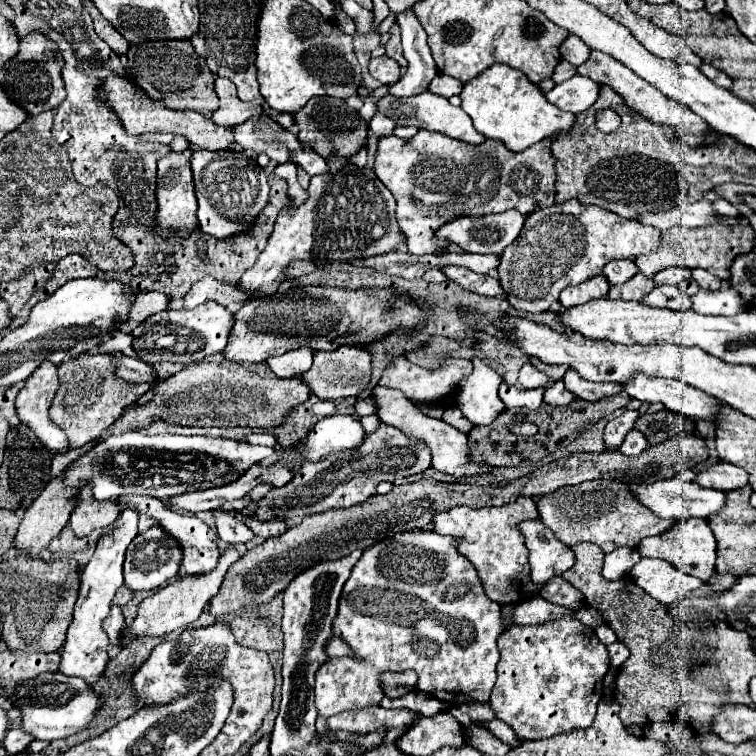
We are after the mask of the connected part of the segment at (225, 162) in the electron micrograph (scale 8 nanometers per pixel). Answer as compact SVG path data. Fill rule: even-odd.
M206 149L194 151L192 157L192 173L194 173L194 187L198 197L198 223L200 229L212 237L224 239L234 233L246 231L256 215L268 203L268 183L262 167L256 159L246 157L242 151L226 149L206 153Z

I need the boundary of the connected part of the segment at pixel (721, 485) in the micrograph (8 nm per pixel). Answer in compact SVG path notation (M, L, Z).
M716 461L696 476L695 482L702 487L718 491L732 491L748 483L748 473L726 461Z

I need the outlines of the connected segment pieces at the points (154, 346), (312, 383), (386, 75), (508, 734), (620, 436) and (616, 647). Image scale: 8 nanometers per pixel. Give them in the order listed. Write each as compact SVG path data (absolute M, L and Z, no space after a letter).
M206 301L190 311L180 309L180 311L166 311L166 313L156 313L154 317L142 321L138 329L134 329L132 337L132 349L138 353L138 357L144 363L192 363L192 361L202 361L206 355L220 353L226 347L228 333L234 325L232 313L226 311L226 307Z
M344 345L342 349L334 351L318 351L314 353L314 363L312 367L302 373L302 381L310 387L314 395L320 399L344 399L344 397L354 397L362 389L366 389L370 381L370 353L362 347L350 347Z
M384 55L384 57L378 57L378 59L370 61L370 73L380 83L392 85L394 81L400 79L400 65L398 65L398 61L394 61L394 59Z
M492 719L492 721L486 725L486 729L490 729L500 741L508 743L510 747L518 747L518 745L522 743L522 739L520 739L518 735L514 735L514 731L510 729L510 725L506 725L506 723L498 721L498 719Z
M626 409L620 417L612 419L606 429L604 429L604 439L606 439L606 449L618 449L618 445L624 441L626 433L634 427L634 421L640 417L642 413L638 409Z
M616 641L616 643L608 645L608 653L610 653L610 659L612 659L612 667L620 667L628 659L630 649L622 641Z

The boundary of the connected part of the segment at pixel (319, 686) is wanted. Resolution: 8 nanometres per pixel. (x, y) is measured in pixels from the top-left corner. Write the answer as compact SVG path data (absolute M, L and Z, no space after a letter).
M420 529L420 531L400 531L394 537L388 537L386 541L378 541L378 545L372 545L370 549L366 549L362 553L362 557L358 559L358 563L354 565L348 581L344 583L342 589L342 597L340 597L340 605L338 605L338 617L334 619L334 635L340 637L350 649L352 655L350 657L338 657L338 659L328 659L316 673L316 699L314 705L318 709L320 717L330 717L342 711L354 711L354 709L366 709L368 705L378 705L382 701L382 673L398 673L404 669L412 669L418 673L418 685L416 689L422 693L428 693L440 701L458 701L458 703L470 703L470 701L478 701L484 703L490 699L490 691L494 687L496 681L496 663L498 663L498 645L496 639L502 633L502 619L500 619L500 605L496 601L492 601L486 591L482 589L482 581L478 577L478 573L474 571L474 565L470 565L470 561L466 561L466 557L462 557L458 553L458 537L442 537L440 533L430 533L430 529Z

